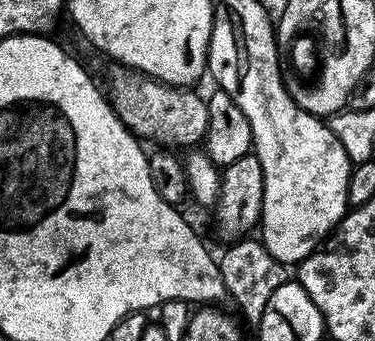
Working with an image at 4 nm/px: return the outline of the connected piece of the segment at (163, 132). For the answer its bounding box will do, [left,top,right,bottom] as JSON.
[106,64,208,147]

